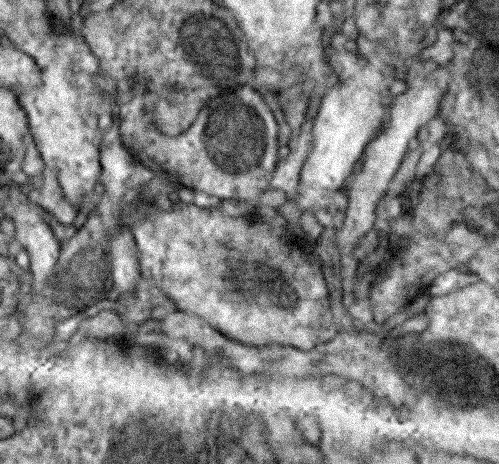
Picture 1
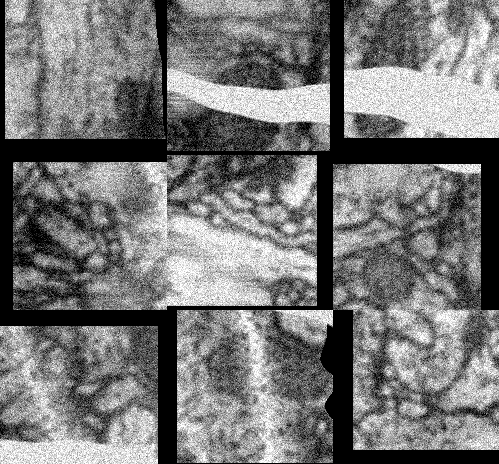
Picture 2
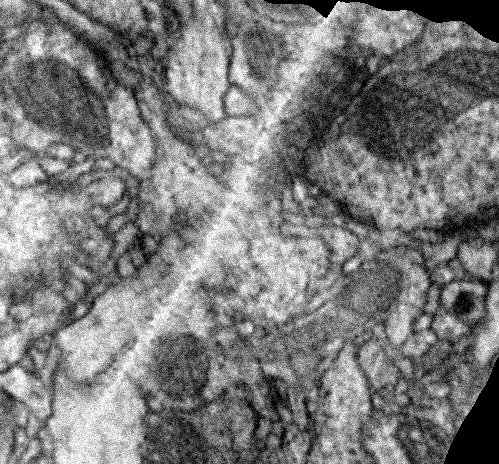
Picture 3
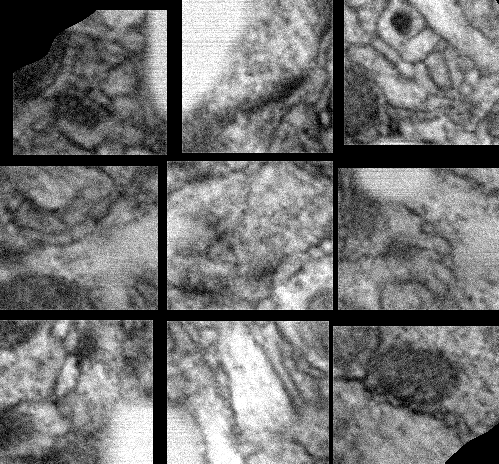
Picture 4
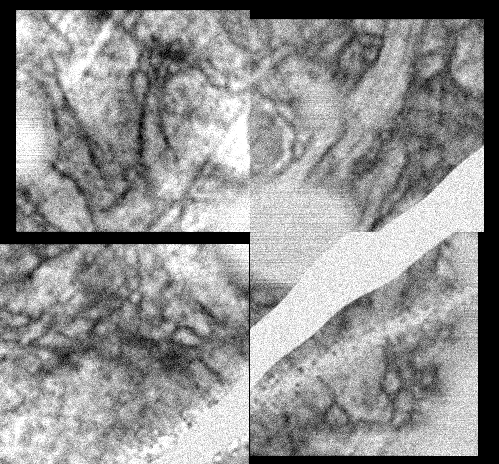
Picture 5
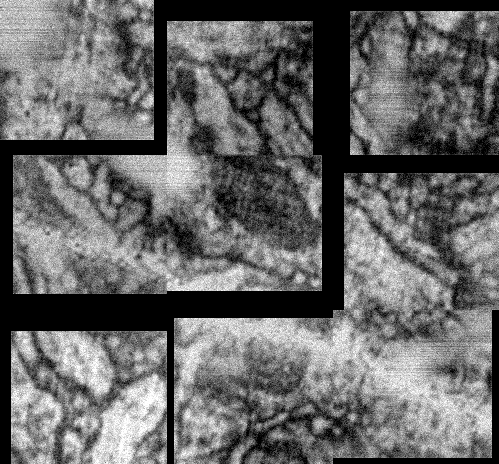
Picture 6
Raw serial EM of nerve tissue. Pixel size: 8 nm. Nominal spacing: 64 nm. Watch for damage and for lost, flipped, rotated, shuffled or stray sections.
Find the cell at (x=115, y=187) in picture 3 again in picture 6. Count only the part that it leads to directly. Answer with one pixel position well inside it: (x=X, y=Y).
(x=140, y=118)

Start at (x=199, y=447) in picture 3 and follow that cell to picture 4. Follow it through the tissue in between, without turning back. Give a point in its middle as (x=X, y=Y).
(x=443, y=355)

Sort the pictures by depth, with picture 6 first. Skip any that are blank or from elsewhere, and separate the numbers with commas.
6, 5, 2, 1, 4, 3

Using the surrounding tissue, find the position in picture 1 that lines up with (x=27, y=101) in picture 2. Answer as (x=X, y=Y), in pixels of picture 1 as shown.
(x=335, y=432)

